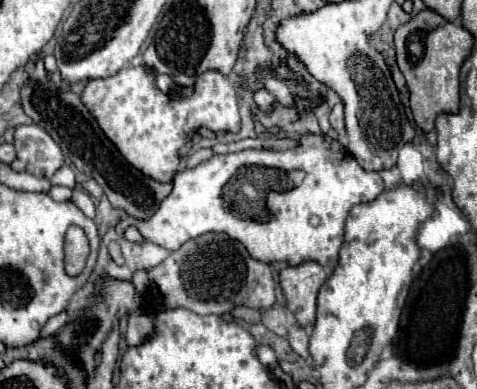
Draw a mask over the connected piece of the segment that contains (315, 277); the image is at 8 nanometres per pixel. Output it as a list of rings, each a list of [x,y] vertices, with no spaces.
[[[307,261],[297,267],[285,267],[279,273],[279,285],[285,293],[287,307],[291,309],[299,325],[315,321],[317,293],[325,281],[327,275],[315,261]]]

